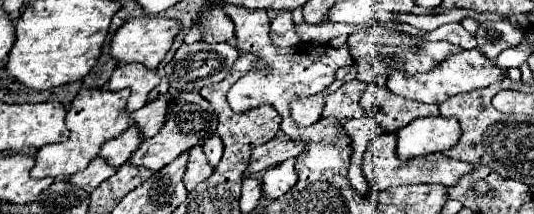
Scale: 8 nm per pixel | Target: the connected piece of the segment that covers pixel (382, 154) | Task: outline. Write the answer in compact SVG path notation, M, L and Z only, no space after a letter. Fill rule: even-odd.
M381 134L379 138L375 138L365 152L363 158L363 176L367 178L369 186L377 188L377 190L385 190L391 186L401 186L401 184L443 184L443 186L455 186L455 182L473 170L471 164L467 162L459 162L453 160L445 154L429 154L429 156L421 156L421 158L413 158L409 162L399 162L395 156L395 146L397 146L397 138L395 134Z

